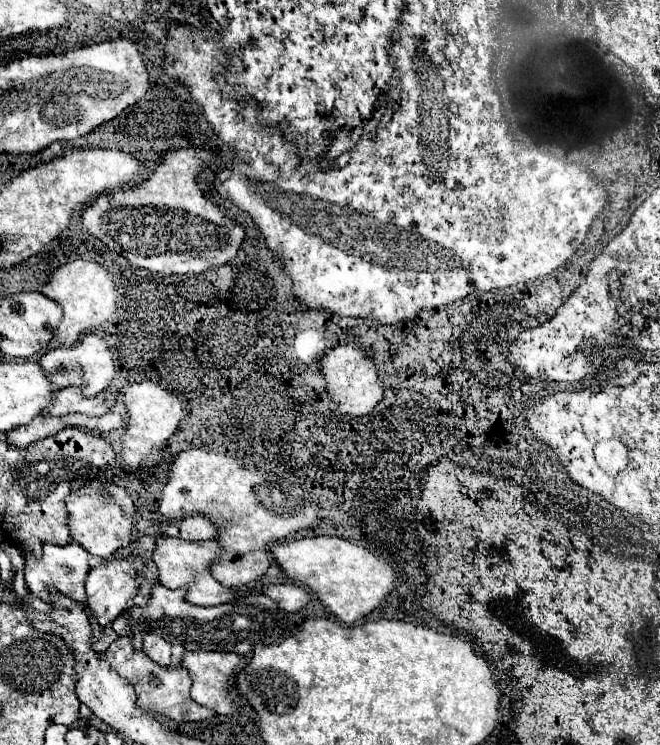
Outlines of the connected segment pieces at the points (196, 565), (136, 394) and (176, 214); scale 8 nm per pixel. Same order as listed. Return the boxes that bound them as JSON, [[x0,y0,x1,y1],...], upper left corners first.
[[151,536,233,606],[117,382,183,468],[81,148,245,274]]

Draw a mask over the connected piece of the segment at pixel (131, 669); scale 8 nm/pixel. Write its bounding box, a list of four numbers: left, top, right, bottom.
[101,638,215,722]

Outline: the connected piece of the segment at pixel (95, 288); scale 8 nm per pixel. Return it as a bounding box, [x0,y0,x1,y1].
[39,258,119,348]

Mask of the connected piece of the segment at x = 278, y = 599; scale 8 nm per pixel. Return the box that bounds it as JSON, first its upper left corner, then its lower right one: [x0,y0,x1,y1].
[263,582,309,612]

